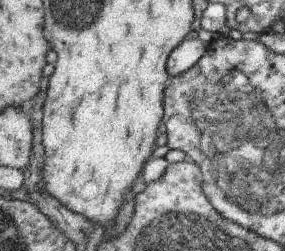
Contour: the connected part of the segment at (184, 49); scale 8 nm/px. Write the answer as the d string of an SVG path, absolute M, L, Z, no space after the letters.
M199 37L185 40L177 48L177 52L173 52L173 56L169 60L171 76L179 76L179 74L184 75L191 72L210 51L210 45L211 43L201 40Z

